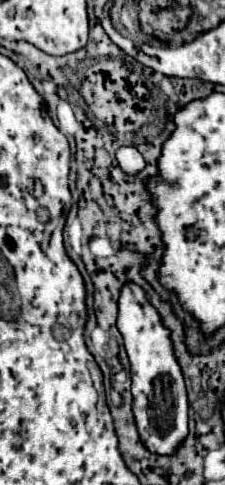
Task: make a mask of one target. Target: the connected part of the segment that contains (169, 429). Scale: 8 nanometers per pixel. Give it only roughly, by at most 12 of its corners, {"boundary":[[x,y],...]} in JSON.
{"boundary":[[135,282],[117,328],[131,362],[133,414],[155,454],[189,432],[171,330]]}

